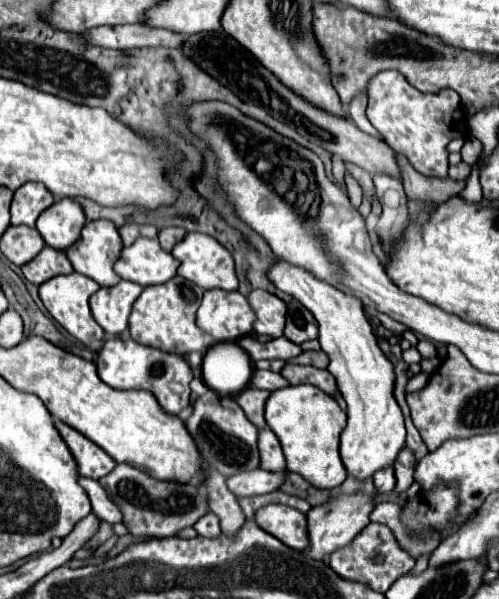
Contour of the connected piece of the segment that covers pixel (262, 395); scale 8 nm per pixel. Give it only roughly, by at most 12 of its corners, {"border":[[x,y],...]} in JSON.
{"border":[[253,386],[241,390],[235,402],[261,430],[265,428],[267,390]]}

